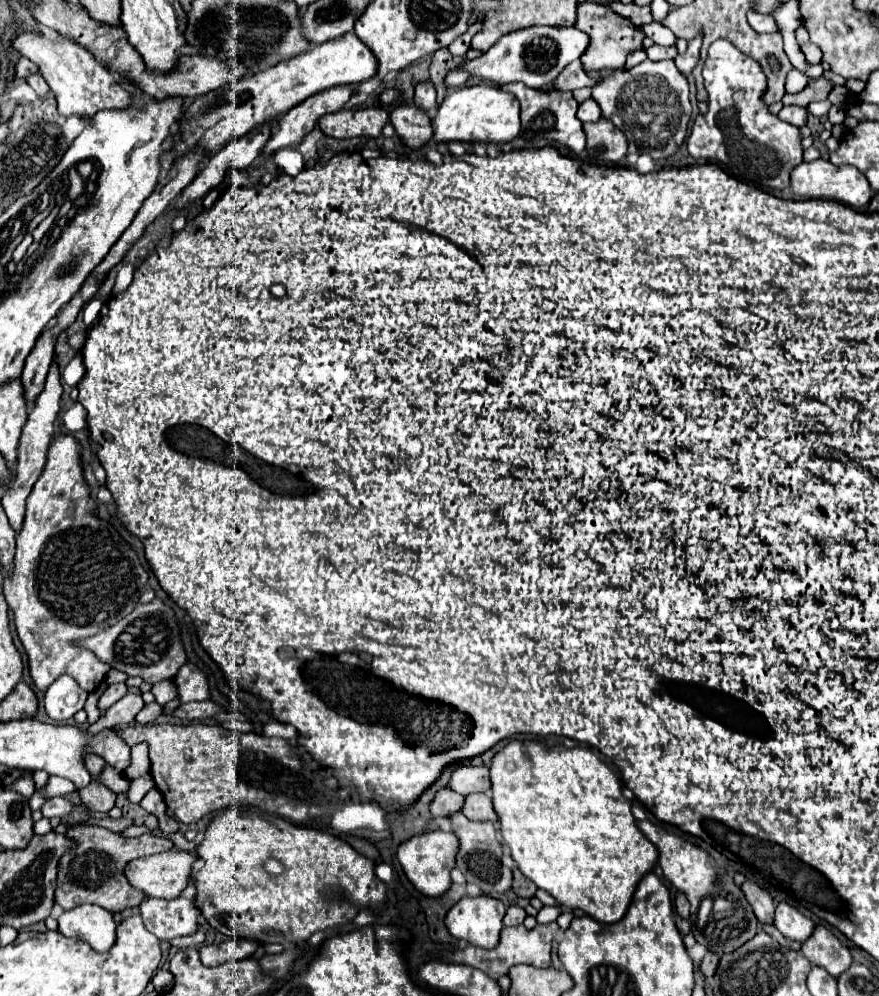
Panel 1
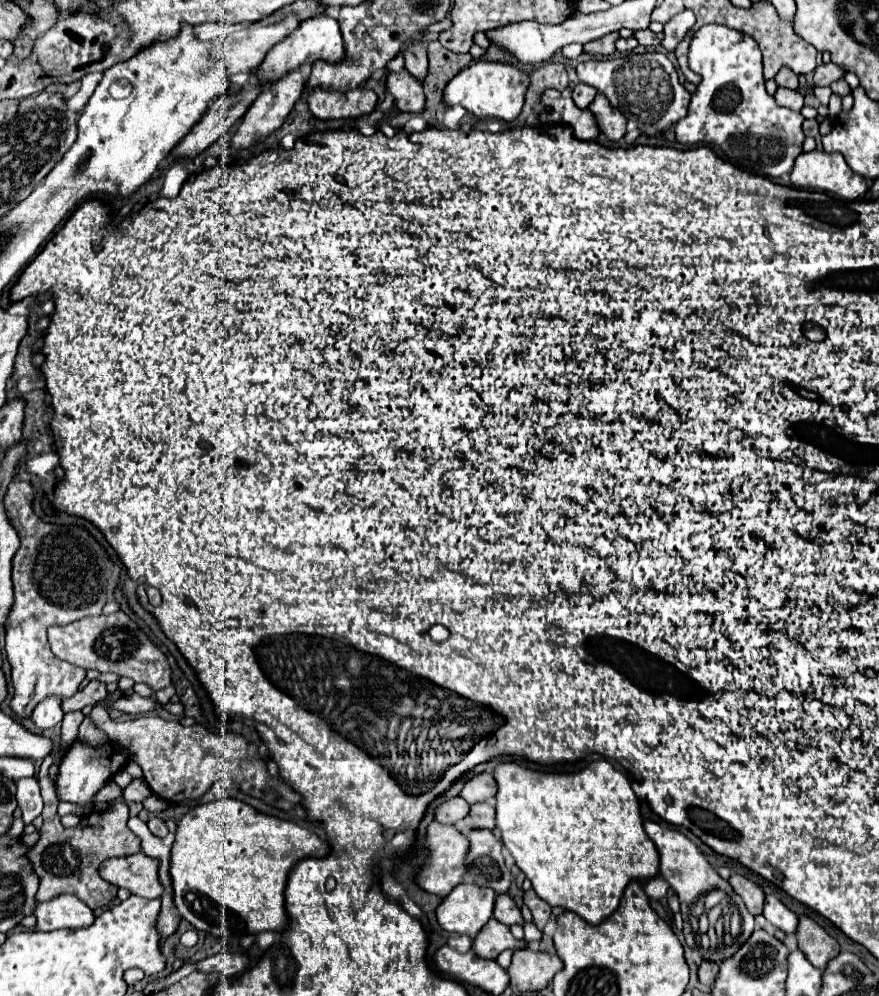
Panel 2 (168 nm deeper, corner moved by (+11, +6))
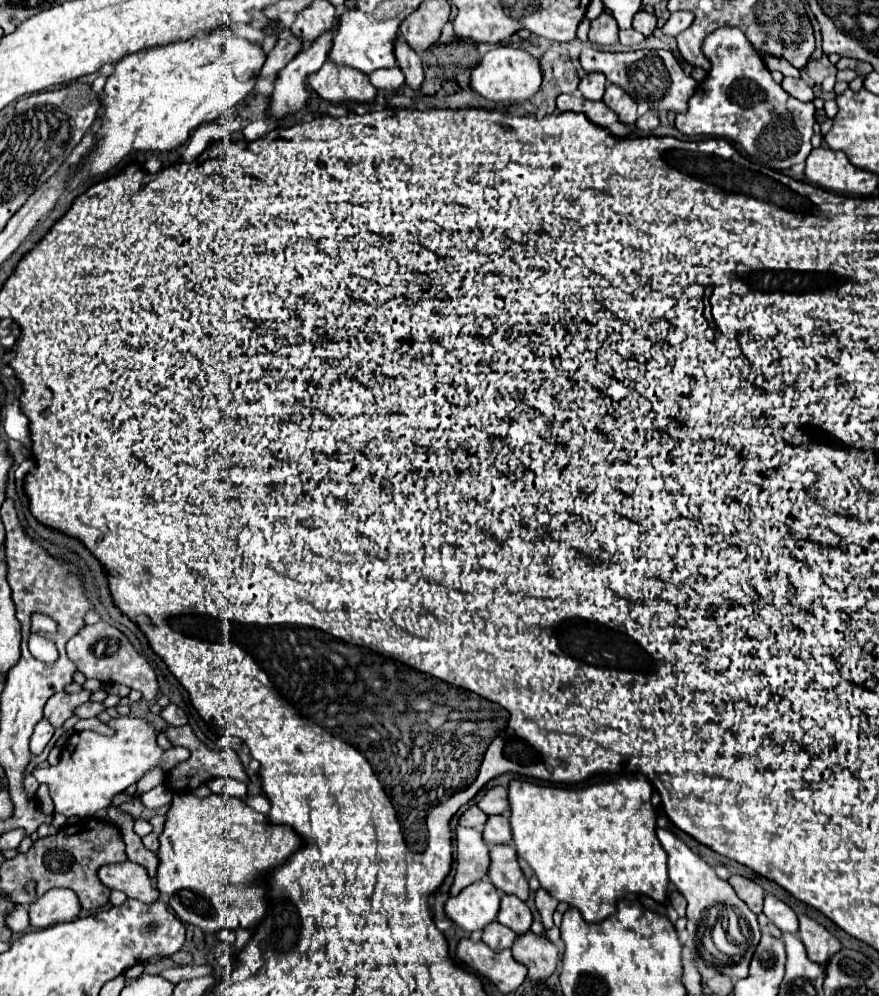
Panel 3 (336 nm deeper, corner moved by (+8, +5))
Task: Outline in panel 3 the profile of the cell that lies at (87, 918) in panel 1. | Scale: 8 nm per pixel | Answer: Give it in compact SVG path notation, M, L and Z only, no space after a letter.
M51 889L29 909L31 925L37 929L45 929L63 921L75 921L79 919L79 913L81 903L71 889Z

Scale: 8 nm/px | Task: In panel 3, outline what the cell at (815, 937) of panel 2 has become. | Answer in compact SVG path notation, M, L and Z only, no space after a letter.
M799 915L797 935L805 945L809 959L813 959L819 965L825 965L827 959L841 949L841 943L823 925L809 919L807 915Z

